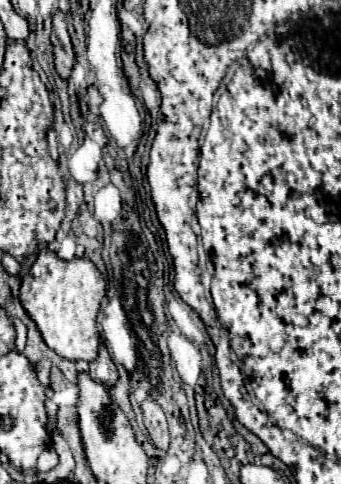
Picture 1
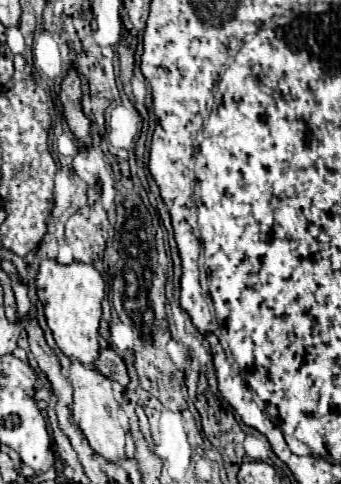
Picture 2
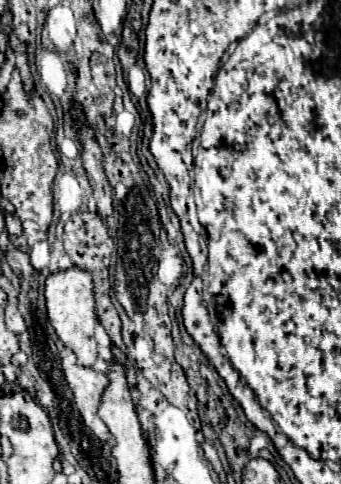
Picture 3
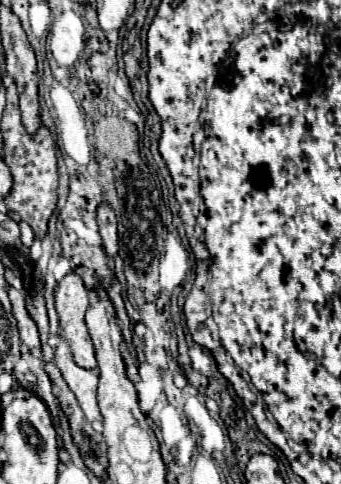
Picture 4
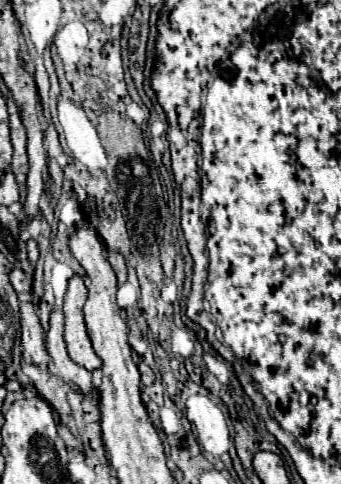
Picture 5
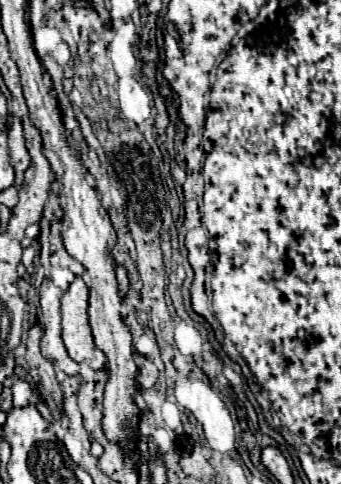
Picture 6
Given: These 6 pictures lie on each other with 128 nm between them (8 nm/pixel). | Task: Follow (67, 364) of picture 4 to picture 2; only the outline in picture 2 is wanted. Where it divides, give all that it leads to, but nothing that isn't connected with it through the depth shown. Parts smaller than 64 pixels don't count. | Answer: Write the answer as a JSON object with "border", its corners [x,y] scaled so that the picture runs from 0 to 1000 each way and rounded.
{"border":[[[205,740],[205,793],[211,793],[211,806],[217,806],[217,868],[229,872],[235,888],[246,893],[246,901],[258,905],[264,921],[293,938],[305,942],[311,950],[352,950],[352,946],[370,946],[364,938],[364,909],[370,909],[370,897],[364,897],[364,884],[352,876],[352,864],[346,864],[346,831],[334,822],[334,810],[328,810],[328,789],[299,777],[287,764],[264,760],[264,756],[246,756],[235,752],[223,740]]]}

